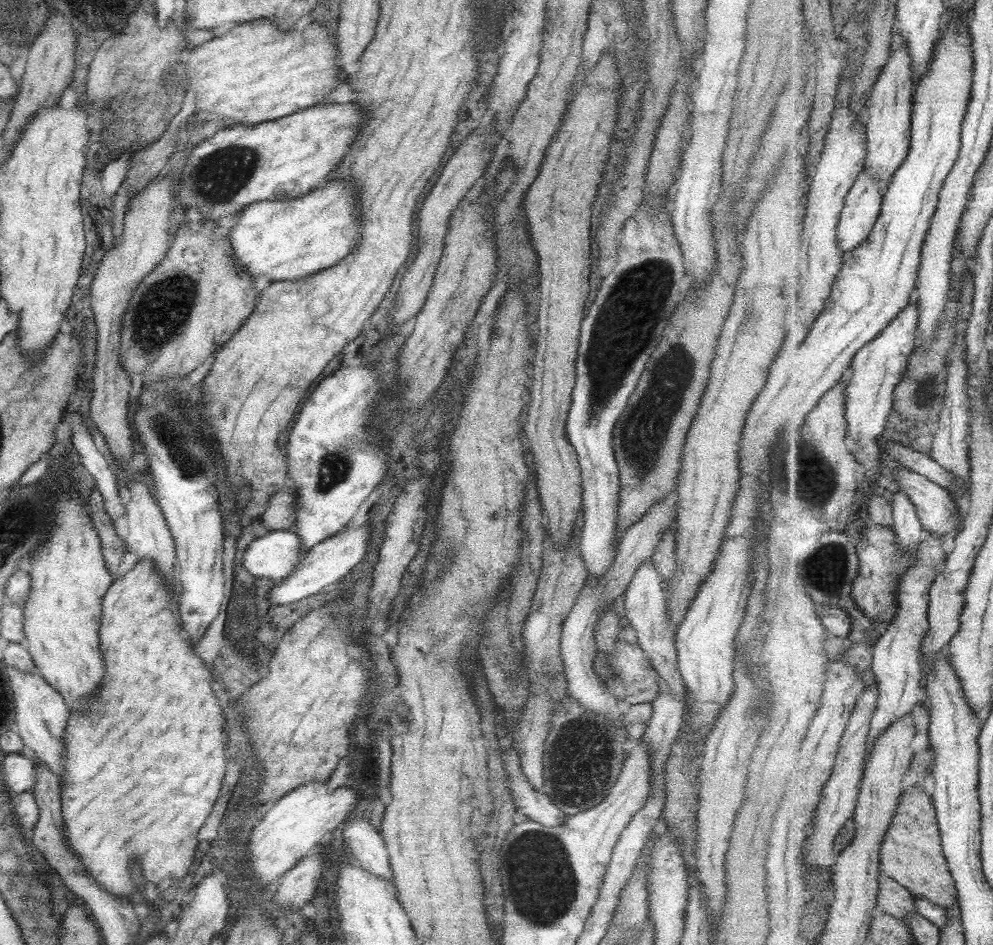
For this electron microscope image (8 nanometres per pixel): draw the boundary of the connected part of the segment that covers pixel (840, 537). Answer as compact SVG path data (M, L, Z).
M841 529L823 534L819 542L820 547L816 554L802 560L801 564L797 566L797 571L807 592L817 603L818 617L829 633L835 636L849 637L853 623L846 608L849 605L855 605L855 600L850 594L860 565L856 544L853 544L841 532Z

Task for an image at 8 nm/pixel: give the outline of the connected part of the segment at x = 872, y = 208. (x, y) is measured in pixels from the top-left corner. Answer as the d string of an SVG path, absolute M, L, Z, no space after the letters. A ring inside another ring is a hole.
M864 169L846 198L837 228L837 238L844 254L868 240L880 218L883 199L884 190L879 179L869 169Z

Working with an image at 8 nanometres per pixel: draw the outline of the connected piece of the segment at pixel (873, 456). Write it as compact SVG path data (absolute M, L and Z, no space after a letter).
M917 300L909 303L900 316L893 320L879 338L865 345L859 353L853 357L851 372L846 388L847 402L846 419L849 422L850 437L854 438L853 454L864 466L867 472L867 480L874 482L879 478L879 466L881 466L881 448L879 439L883 430L890 422L894 411L896 386L907 374L908 360L912 352L917 348L917 334L920 329L920 306Z

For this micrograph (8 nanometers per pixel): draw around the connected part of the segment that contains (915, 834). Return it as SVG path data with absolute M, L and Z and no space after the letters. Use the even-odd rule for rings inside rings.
M918 785L907 787L900 810L881 845L880 866L888 877L906 886L913 894L924 896L948 910L957 904L958 890L944 855L940 823L936 816L932 795L925 794Z

